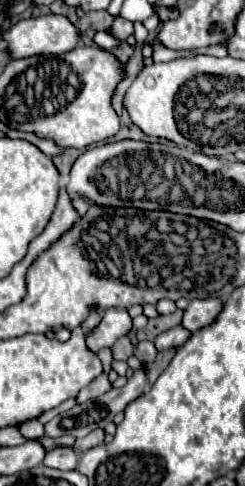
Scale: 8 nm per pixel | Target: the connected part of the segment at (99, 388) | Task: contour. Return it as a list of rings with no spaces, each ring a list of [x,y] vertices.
[[[102,373],[100,377],[96,377],[90,385],[86,385],[78,397],[76,397],[76,403],[84,403],[84,401],[90,401],[90,399],[96,399],[100,395],[104,395],[106,391],[110,391],[110,381],[106,377],[106,373]]]

